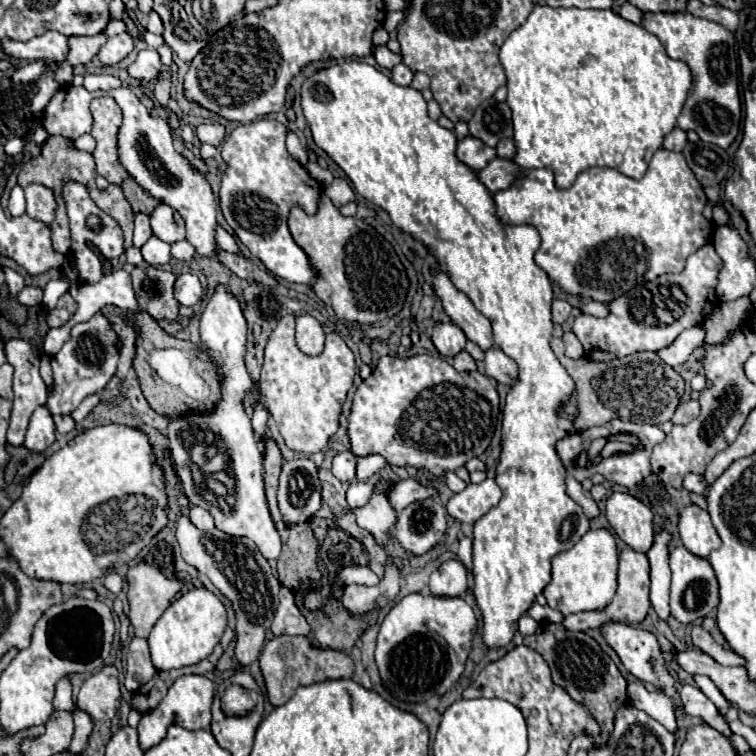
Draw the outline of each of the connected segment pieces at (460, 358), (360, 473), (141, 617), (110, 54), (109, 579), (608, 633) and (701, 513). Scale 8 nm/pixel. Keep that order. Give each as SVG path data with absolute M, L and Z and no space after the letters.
M462 350L462 352L454 358L454 368L456 368L456 370L468 370L468 372L472 372L472 370L476 370L476 360L474 360L466 350Z
M364 456L358 460L356 466L356 478L358 480L370 480L376 472L380 472L386 466L382 456Z
M138 562L130 566L126 574L128 582L128 604L130 604L130 624L134 634L146 638L160 614L170 606L172 598L180 592L180 580L168 580L160 568Z
M122 32L118 36L112 36L106 40L106 44L98 50L98 60L106 66L118 64L122 58L126 58L134 48L134 40L128 32Z
M111 571L106 575L104 586L113 593L118 593L122 590L124 579L115 571Z
M606 622L606 624L600 626L600 634L602 634L604 640L608 642L608 646L620 656L622 664L626 666L626 670L628 670L630 674L634 674L634 676L636 676L638 680L642 680L642 682L654 684L654 686L660 688L666 696L674 696L674 694L676 694L676 688L674 688L676 678L666 672L664 656L662 656L660 644L658 644L658 640L656 640L654 634L650 634L650 632L642 630L642 628L624 624L624 622Z
M686 506L680 512L680 538L684 546L700 558L708 558L712 550L720 548L720 538L710 522L710 514L698 506Z

